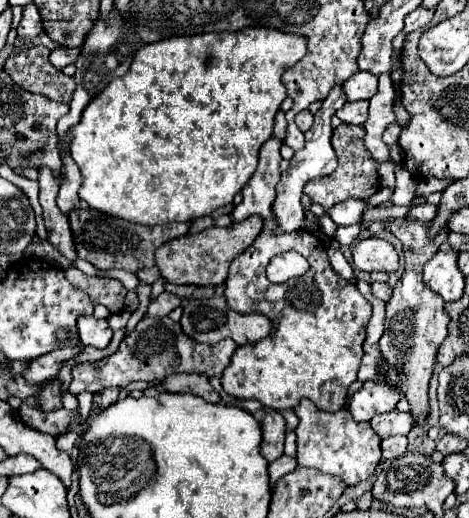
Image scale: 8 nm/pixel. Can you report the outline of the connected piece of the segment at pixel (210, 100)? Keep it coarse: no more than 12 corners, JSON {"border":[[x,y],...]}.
{"border":[[306,36],[144,44],[72,132],[78,196],[146,224],[246,186]]}

